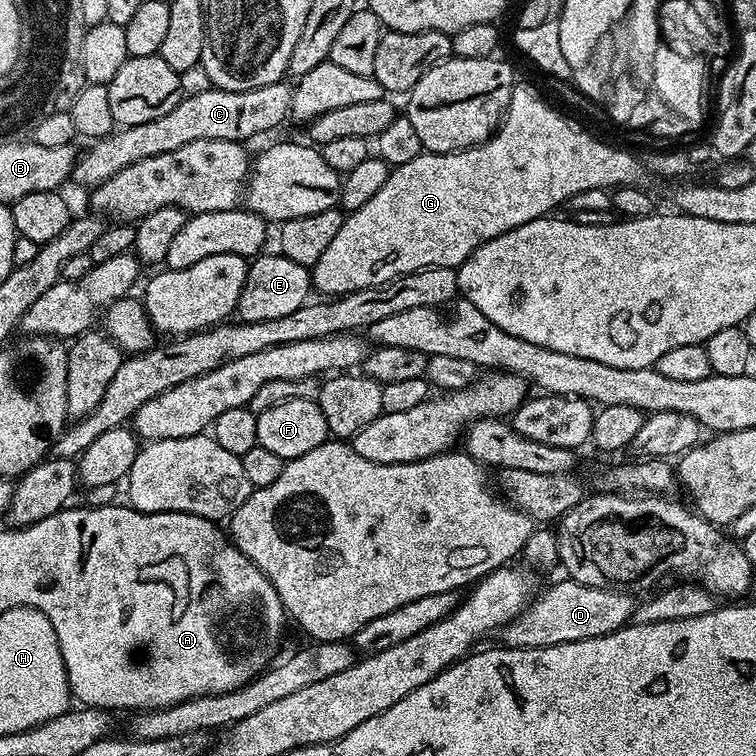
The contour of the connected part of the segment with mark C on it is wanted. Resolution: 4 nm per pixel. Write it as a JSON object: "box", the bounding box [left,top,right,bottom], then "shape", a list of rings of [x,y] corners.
{"box":[74,80,292,186],"shape":[[[279,80],[270,86],[258,86],[254,90],[222,90],[215,86],[210,86],[204,92],[196,92],[192,96],[184,96],[170,110],[170,114],[162,114],[162,118],[154,118],[154,122],[142,122],[138,126],[120,128],[113,130],[109,136],[104,136],[101,140],[93,140],[87,145],[88,149],[83,149],[76,161],[74,169],[74,180],[80,184],[95,186],[102,184],[108,179],[122,171],[124,167],[132,163],[141,162],[144,158],[153,158],[154,155],[167,154],[174,151],[188,142],[195,142],[198,139],[222,138],[223,140],[239,140],[249,142],[255,136],[260,136],[263,132],[272,132],[285,119],[289,119],[292,111],[292,89],[291,83]]]}

